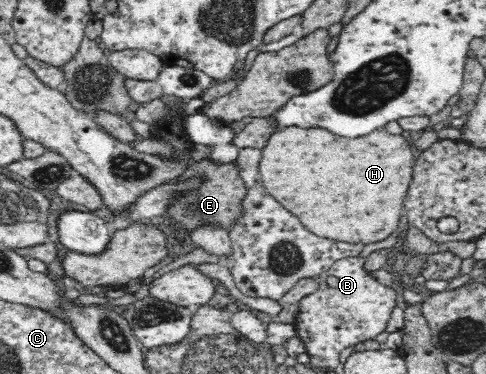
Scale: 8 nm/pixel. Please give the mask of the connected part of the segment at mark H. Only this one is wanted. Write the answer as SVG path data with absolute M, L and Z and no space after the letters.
M290 126L273 133L261 149L259 175L267 193L296 215L308 231L336 241L366 245L384 241L395 233L404 207L404 195L412 183L412 165L414 155L402 133L394 135L380 128L366 137L346 139L326 129Z

